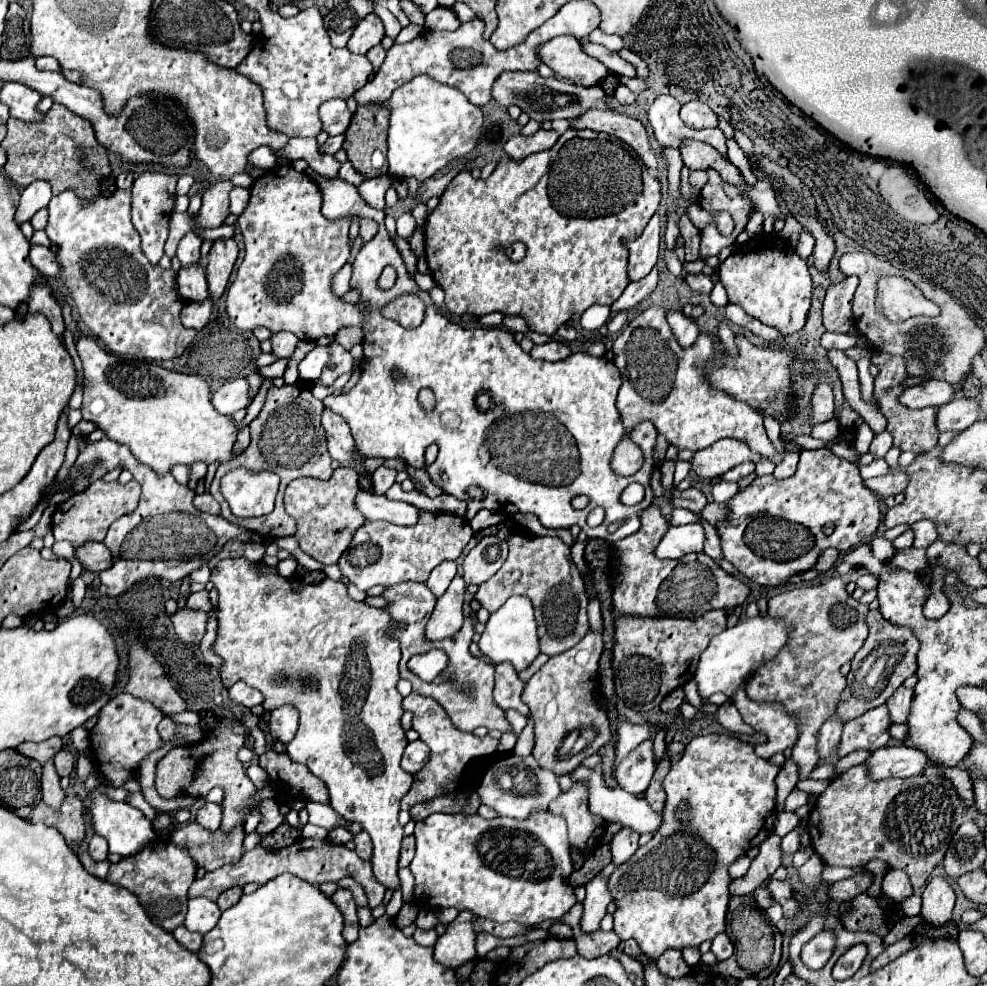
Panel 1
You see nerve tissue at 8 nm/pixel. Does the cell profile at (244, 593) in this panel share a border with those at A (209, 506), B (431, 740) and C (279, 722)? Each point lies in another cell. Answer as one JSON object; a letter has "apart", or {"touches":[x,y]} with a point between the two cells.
{"A":"apart","B":{"touches":[407,792]},"C":{"touches":[297,720]}}

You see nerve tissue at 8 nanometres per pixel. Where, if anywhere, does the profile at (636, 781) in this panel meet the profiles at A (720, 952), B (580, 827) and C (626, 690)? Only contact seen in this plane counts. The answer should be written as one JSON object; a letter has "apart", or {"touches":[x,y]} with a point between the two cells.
{"A":"apart","B":"apart","C":"apart"}

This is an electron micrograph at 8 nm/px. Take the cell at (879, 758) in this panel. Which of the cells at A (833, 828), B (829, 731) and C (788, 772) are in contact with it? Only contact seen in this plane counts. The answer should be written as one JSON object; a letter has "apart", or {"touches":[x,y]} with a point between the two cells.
{"A":{"touches":[889,777]},"B":"apart","C":"apart"}

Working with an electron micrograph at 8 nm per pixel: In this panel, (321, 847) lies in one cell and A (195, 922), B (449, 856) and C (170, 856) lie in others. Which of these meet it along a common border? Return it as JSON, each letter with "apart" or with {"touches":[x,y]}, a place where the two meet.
{"A":{"touches":[203,896]},"B":"apart","C":{"touches":[189,888]}}

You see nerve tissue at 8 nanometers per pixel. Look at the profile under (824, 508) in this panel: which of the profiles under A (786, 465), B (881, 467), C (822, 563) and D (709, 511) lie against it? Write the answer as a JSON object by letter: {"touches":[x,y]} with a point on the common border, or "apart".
{"A":{"touches":[794,473]},"B":{"touches":[860,473]},"C":{"touches":[822,551]},"D":{"touches":[724,515]}}

